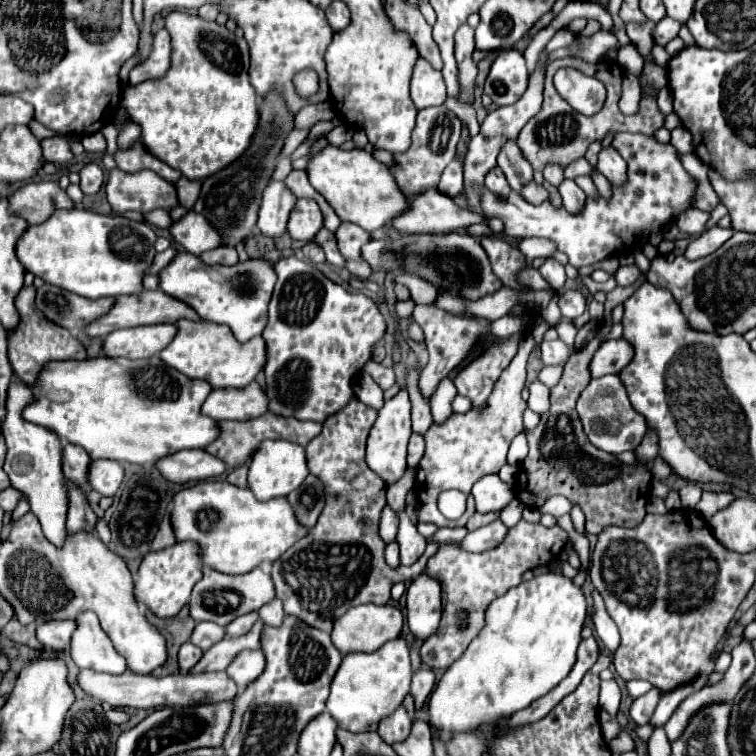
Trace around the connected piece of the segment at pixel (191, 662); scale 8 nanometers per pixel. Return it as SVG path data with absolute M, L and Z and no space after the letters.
M183 643L181 645L181 649L179 649L179 667L183 669L183 671L189 671L189 669L193 669L195 665L197 665L197 661L201 659L201 655L203 655L203 651L199 649L199 647L195 647L193 643Z

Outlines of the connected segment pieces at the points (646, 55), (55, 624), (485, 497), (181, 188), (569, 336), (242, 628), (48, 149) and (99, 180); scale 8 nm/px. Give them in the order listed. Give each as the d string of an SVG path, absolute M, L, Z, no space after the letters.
M647 21L643 25L635 25L635 23L627 25L627 35L629 35L631 43L635 43L635 47L641 53L645 63L653 63L653 59L651 59L651 49L655 45L653 27L655 27L655 23L651 23L651 21Z
M71 619L61 621L45 621L37 627L37 639L45 649L63 651L71 639L71 631L75 631L75 623Z
M485 475L473 485L473 497L479 513L499 511L515 499L513 487L503 483L499 475Z
M181 177L177 183L177 193L179 193L179 203L187 209L191 209L191 205L197 201L199 197L199 191L201 191L201 181L197 179L187 179L187 177Z
M561 317L561 319L557 321L555 331L559 333L559 339L563 339L563 341L569 343L569 345L573 343L573 339L575 339L575 335L577 335L577 327L575 327L573 321L567 319L567 317Z
M249 613L249 615L243 615L243 617L235 619L233 623L227 625L227 635L229 635L229 637L239 637L239 635L247 633L257 619L259 619L257 613Z
M63 137L43 139L41 147L43 147L43 157L47 157L47 161L51 161L51 163L65 163L73 157L73 153L69 149L69 141Z
M95 163L85 165L79 171L79 175L81 175L81 183L79 185L81 185L85 195L95 195L101 189L101 185L103 185L103 171L101 171L99 165L95 165Z

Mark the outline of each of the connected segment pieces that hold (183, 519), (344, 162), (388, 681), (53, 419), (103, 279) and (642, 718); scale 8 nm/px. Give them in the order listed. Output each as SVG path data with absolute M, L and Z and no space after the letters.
M205 481L179 491L169 513L177 541L193 539L199 543L205 565L227 575L245 575L263 561L277 561L309 533L309 529L297 521L285 497L257 501L251 489L241 489L227 481Z
M327 145L319 151L307 165L309 183L327 199L341 221L355 223L365 231L375 231L391 223L395 217L411 209L411 197L407 197L387 165L377 161L367 149L343 151L339 147Z
M401 637L383 643L373 653L349 653L343 657L341 667L333 677L327 711L337 721L339 729L351 733L377 731L379 721L393 715L393 711L403 705L403 699L409 693L411 675L409 647Z
M87 357L81 361L49 361L35 385L31 385L33 403L23 409L23 419L41 425L65 443L79 445L91 459L129 461L139 465L153 465L159 457L177 453L181 449L201 449L209 445L217 435L217 423L199 413L211 387L205 381L189 379L173 367L165 365L159 357L149 359L125 359L125 357Z
M57 211L41 225L31 225L17 241L17 259L35 277L87 299L137 295L155 257L155 231L147 223L91 211Z
M651 689L643 697L635 699L633 705L631 705L631 711L629 711L631 719L637 725L647 725L649 719L651 719L651 715L653 715L653 711L655 711L655 707L657 707L657 703L659 703L659 699L661 699L661 695L663 693L659 689Z

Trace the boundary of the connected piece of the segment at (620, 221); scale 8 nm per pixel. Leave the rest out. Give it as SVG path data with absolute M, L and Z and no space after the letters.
M617 133L613 143L615 149L619 149L621 157L627 161L627 183L621 187L613 187L613 199L605 201L603 197L599 197L597 201L587 199L585 207L581 213L569 215L563 207L555 209L551 203L543 203L543 205L531 205L527 203L519 193L509 193L507 197L499 197L493 191L489 191L485 185L479 187L479 203L481 203L481 211L485 213L487 219L499 217L505 223L505 235L507 237L517 237L517 239L525 239L525 237L545 237L557 243L557 249L563 251L569 257L569 263L573 267L585 267L585 265L593 265L601 259L607 257L623 257L627 253L631 253L635 249L635 239L641 233L653 233L653 231L661 231L663 225L677 221L677 217L691 207L691 197L695 195L695 181L687 175L687 171L683 169L677 151L673 149L673 145L663 145L659 141L655 141L653 137L641 135L641 133Z

